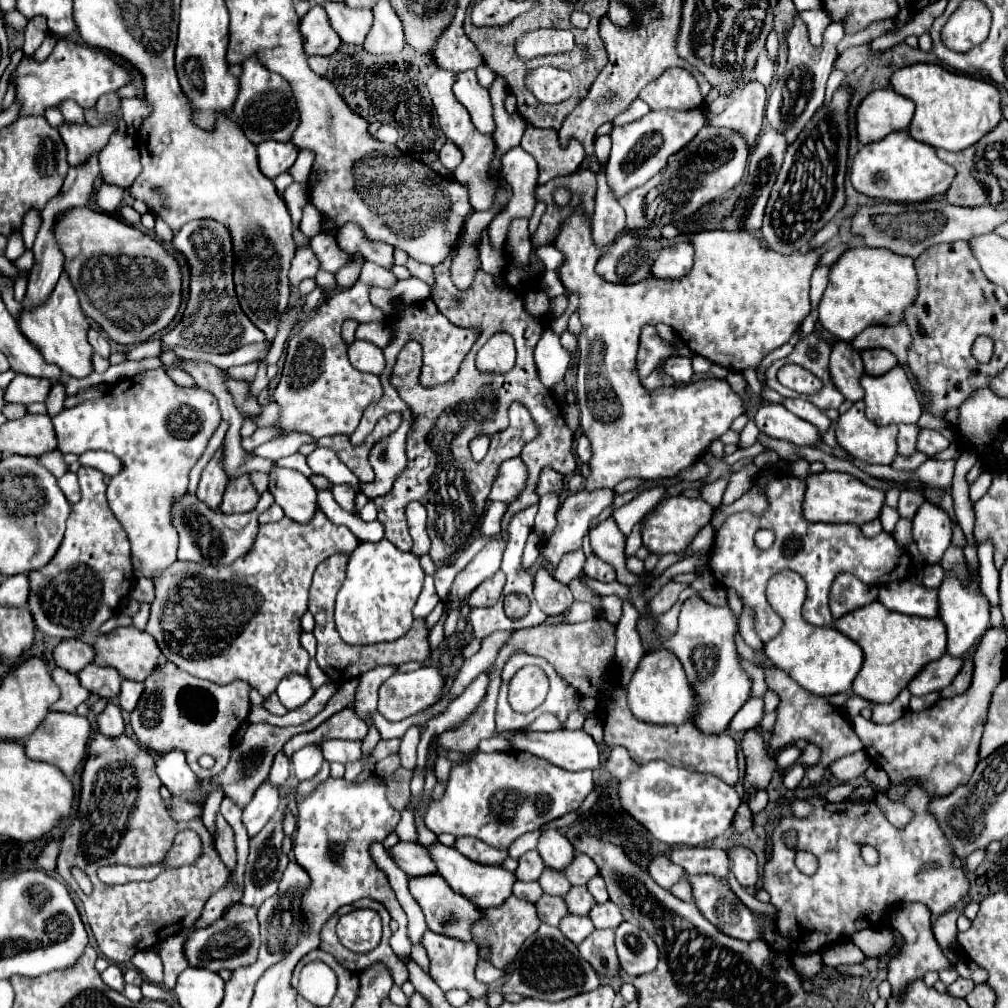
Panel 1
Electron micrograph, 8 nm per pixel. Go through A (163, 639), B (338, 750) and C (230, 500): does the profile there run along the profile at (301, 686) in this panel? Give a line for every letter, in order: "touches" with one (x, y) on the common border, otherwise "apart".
A: touches (286, 675)
B: apart
C: apart

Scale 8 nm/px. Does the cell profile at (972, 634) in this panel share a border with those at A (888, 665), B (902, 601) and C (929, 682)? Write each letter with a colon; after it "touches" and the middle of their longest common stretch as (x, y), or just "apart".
A: touches (945, 631)
B: touches (938, 602)
C: touches (955, 656)

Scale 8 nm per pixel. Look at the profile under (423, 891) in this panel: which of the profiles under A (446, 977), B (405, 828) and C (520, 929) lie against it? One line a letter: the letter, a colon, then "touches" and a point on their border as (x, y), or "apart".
A: touches (451, 937)
B: apart
C: touches (472, 927)

